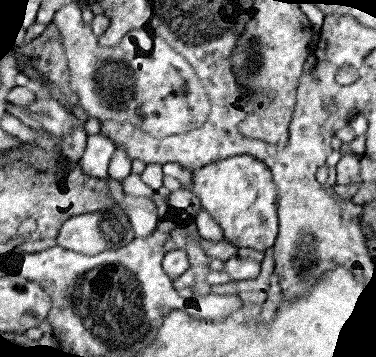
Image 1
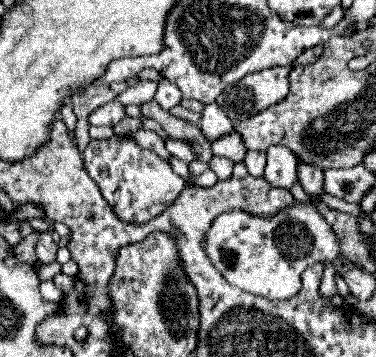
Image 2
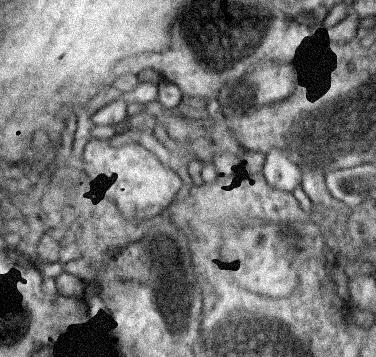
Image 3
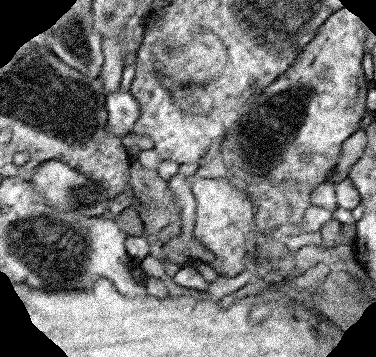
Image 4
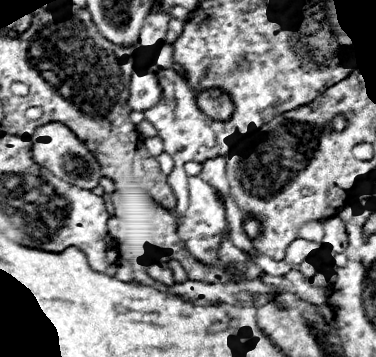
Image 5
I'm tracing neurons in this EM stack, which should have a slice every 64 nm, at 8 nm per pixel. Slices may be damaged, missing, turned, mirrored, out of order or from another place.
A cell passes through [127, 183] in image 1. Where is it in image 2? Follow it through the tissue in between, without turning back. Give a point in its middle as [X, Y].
[230, 146]

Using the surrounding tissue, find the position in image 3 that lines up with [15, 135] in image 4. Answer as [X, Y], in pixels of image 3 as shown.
[336, 79]

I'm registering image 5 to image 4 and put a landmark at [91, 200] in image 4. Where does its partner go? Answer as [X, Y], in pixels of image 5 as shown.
[89, 173]

